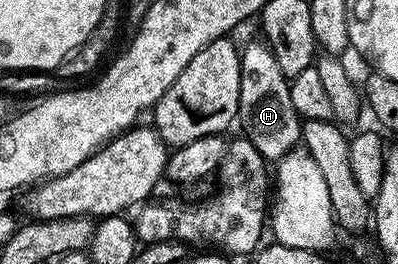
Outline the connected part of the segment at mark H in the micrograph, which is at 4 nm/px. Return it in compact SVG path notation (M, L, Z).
M257 38L240 52L241 88L238 94L239 123L254 148L268 161L278 161L302 140L302 124L289 94L290 80L279 66L268 44Z

